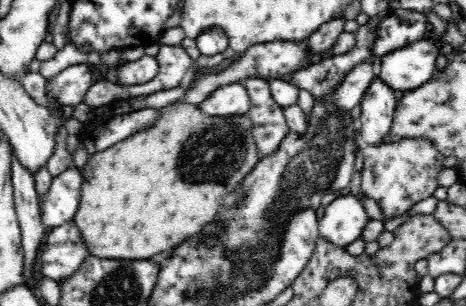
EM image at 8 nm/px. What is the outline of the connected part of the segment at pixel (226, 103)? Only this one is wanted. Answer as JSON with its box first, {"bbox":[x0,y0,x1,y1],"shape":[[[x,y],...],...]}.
{"bbox":[199,84,250,116],"shape":[[[226,84],[216,88],[199,108],[206,116],[244,116],[250,110],[250,98],[243,84]]]}

